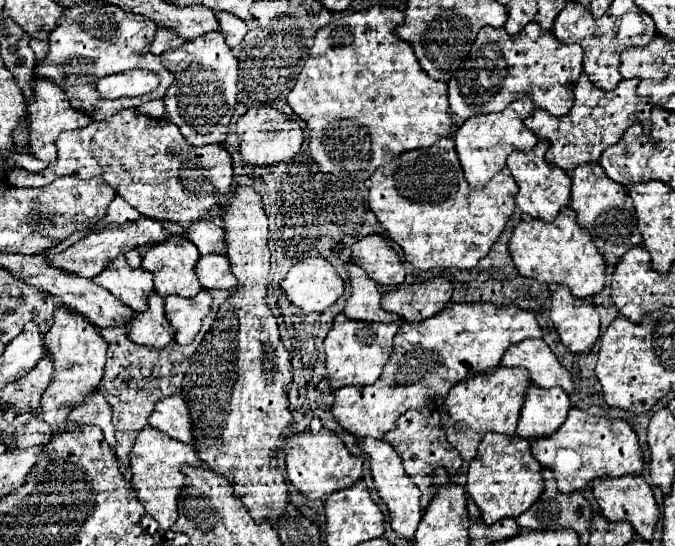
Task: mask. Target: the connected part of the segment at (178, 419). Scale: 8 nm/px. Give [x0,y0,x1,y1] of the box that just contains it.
[149,395,195,445]

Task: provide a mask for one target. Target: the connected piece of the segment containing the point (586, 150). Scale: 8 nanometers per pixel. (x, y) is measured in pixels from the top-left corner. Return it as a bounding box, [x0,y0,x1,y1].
[525,71,651,169]

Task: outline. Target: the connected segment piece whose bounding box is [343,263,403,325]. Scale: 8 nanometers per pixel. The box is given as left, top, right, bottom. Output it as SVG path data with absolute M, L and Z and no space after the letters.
M349 263L349 277L351 277L351 297L343 311L349 319L381 321L381 323L397 323L397 325L403 323L399 315L387 313L381 307L381 293L375 281L371 281L359 265Z

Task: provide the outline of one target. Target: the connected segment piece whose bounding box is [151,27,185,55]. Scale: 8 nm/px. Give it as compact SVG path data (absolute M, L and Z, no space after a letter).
M157 29L157 35L155 35L155 41L151 43L151 53L155 53L155 55L161 55L163 51L167 51L167 49L175 49L175 47L181 47L185 41L177 35L177 33L173 33L171 29Z

